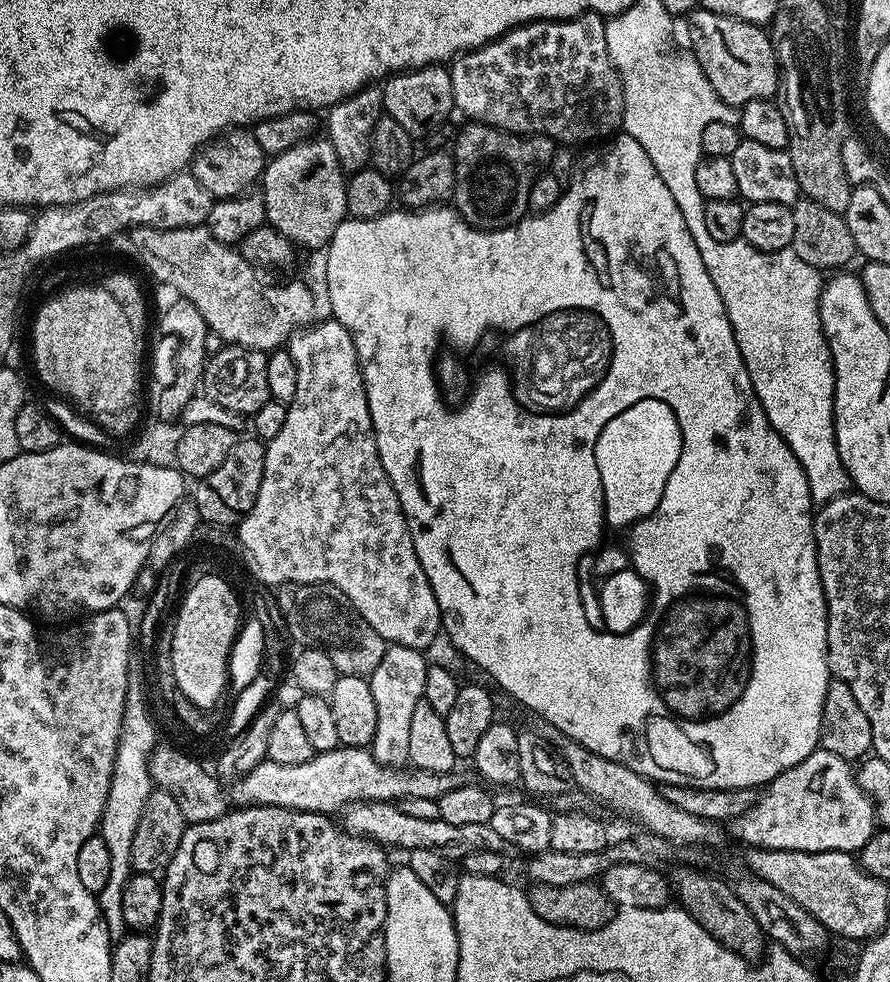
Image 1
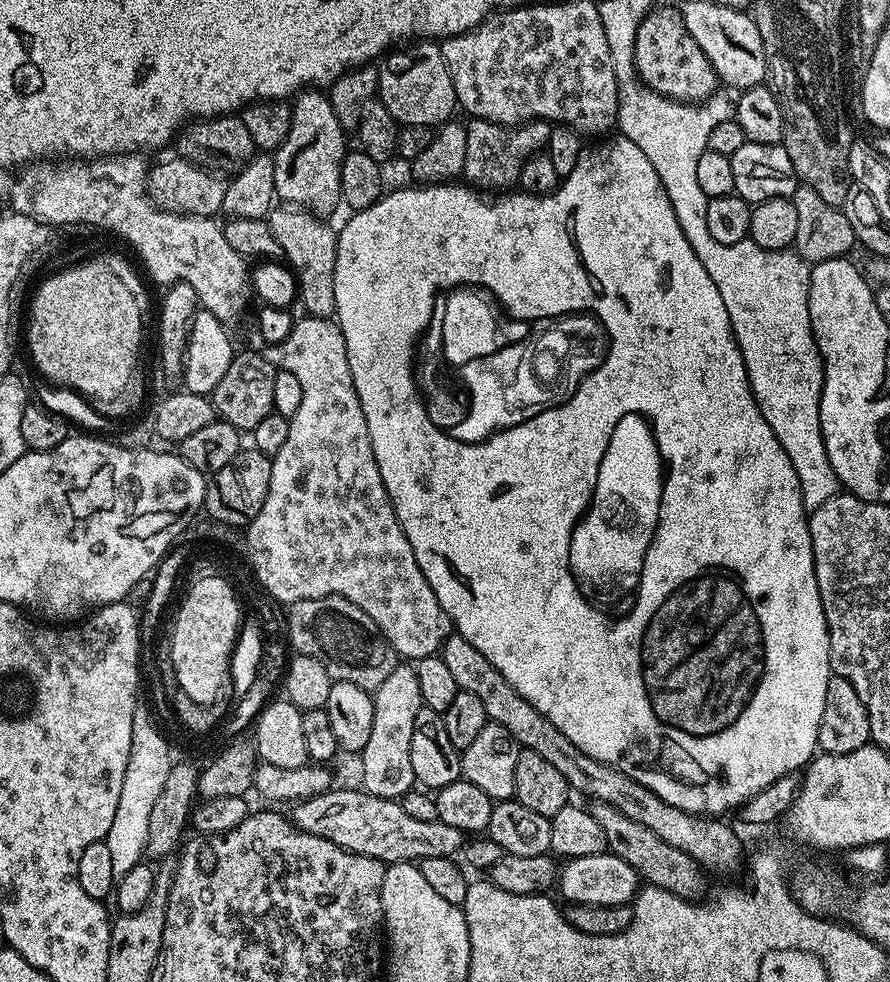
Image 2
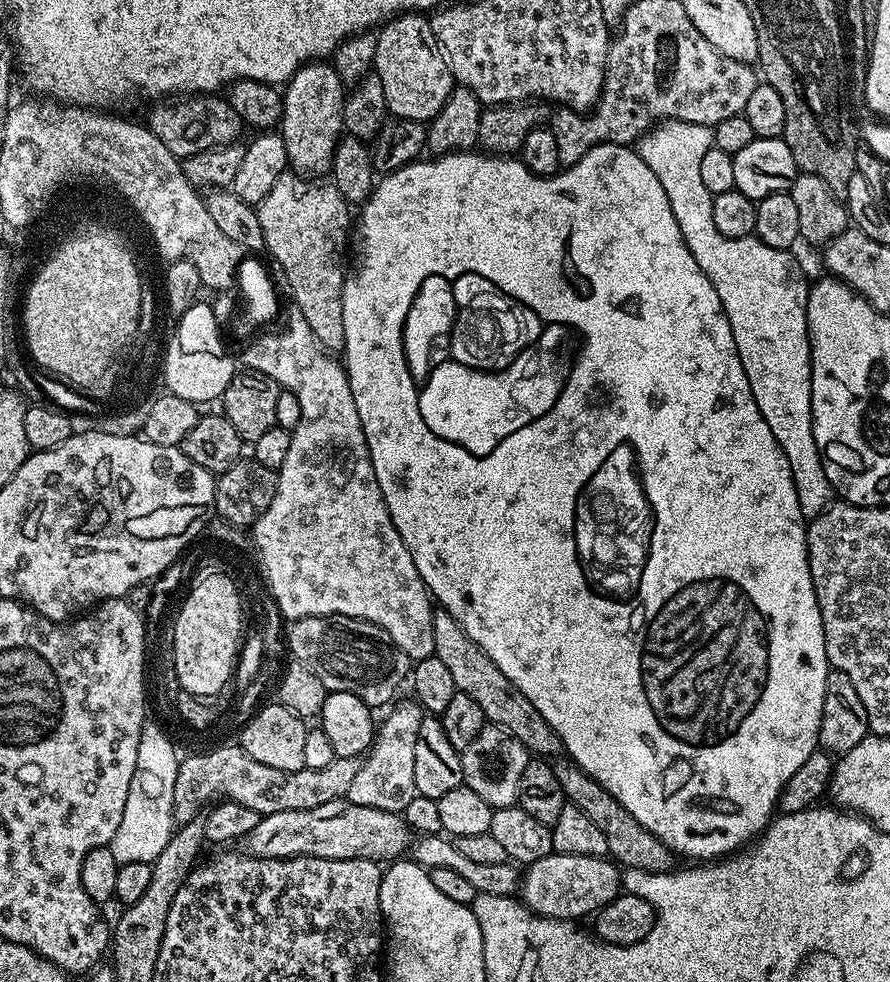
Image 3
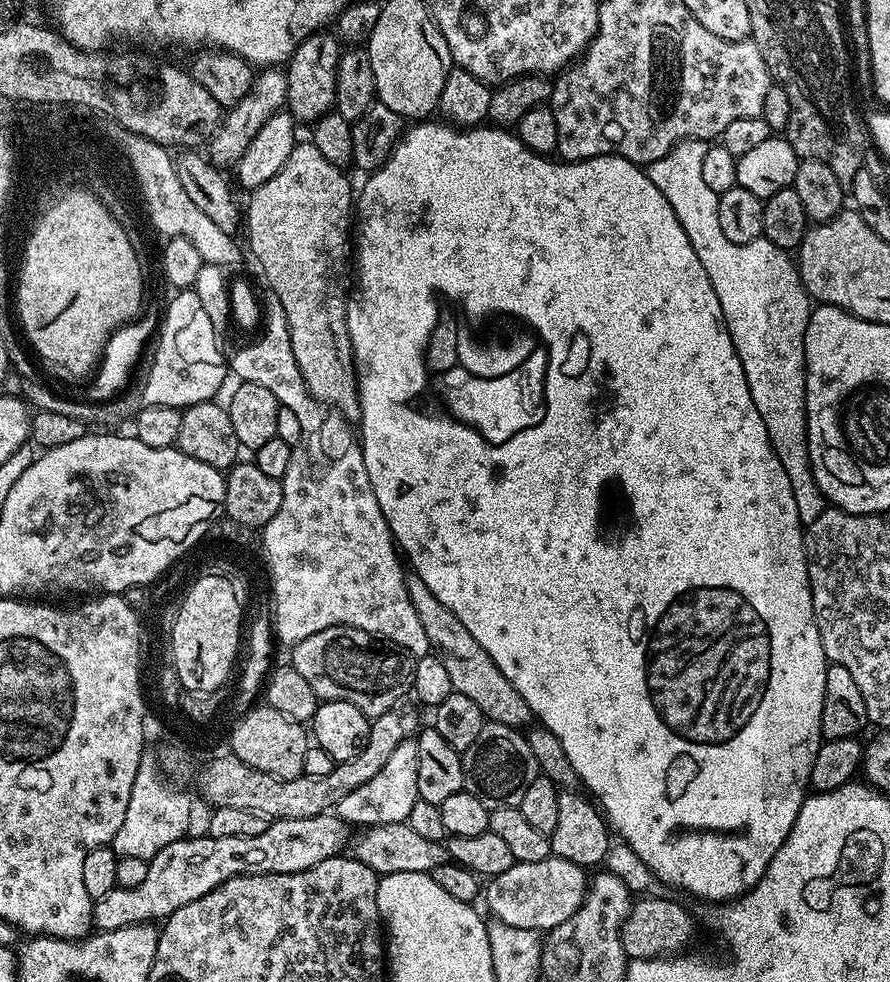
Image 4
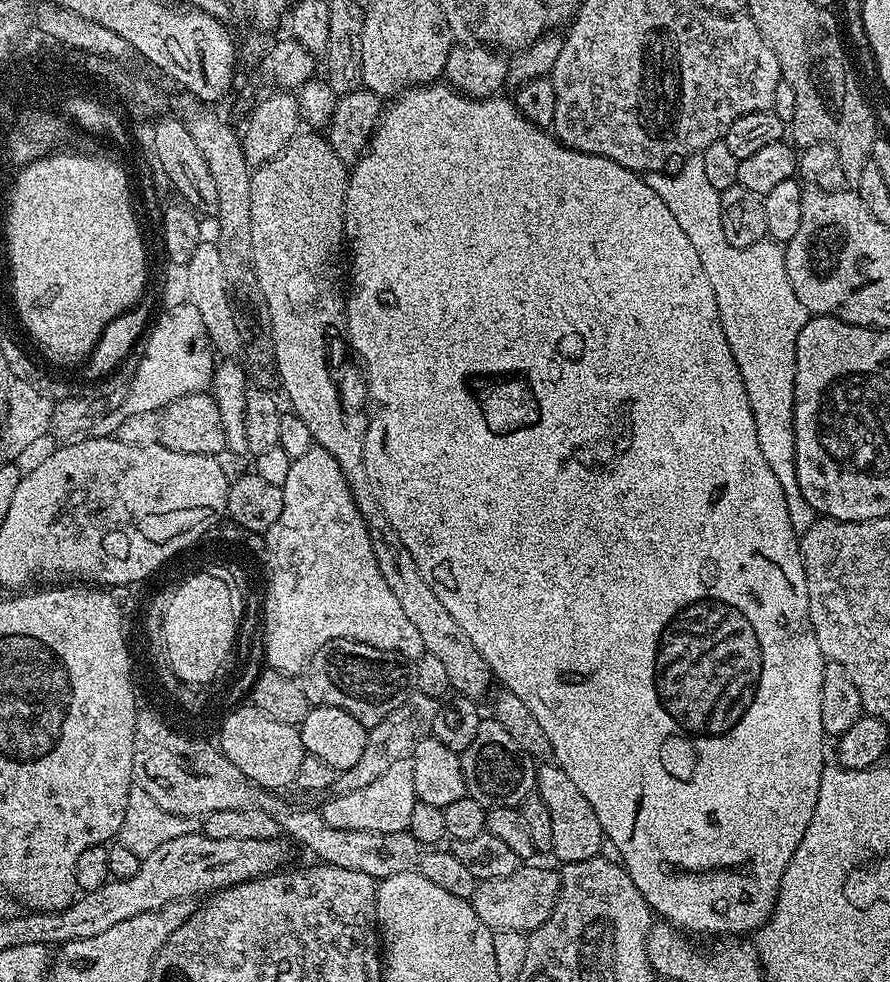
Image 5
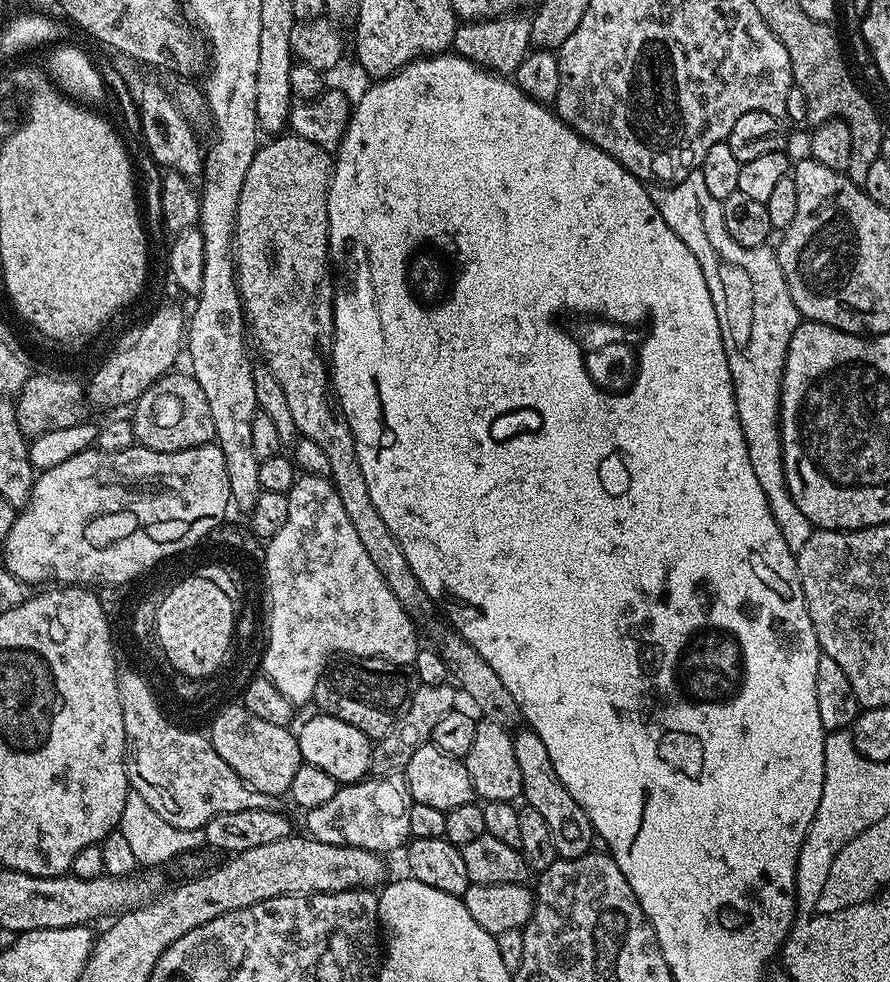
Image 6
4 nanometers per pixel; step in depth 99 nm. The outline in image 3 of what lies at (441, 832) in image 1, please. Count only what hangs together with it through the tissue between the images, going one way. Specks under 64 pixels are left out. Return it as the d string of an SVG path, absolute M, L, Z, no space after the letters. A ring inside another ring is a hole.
M349 800L326 802L323 806L314 806L314 810L282 810L269 816L261 816L258 826L246 837L247 855L262 858L292 860L295 856L313 856L331 860L375 860L392 862L403 857L413 843L414 833L404 821L403 815L386 810L374 810L372 806L358 806Z

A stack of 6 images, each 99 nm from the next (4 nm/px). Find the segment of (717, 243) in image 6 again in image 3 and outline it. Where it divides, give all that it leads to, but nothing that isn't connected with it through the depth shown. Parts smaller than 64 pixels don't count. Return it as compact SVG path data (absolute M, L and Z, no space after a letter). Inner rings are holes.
M665 120L645 132L638 141L642 162L646 162L646 166L654 170L658 182L662 182L662 190L666 190L666 198L670 198L670 210L674 210L678 230L682 230L682 238L686 238L686 246L690 246L690 254L694 254L694 262L702 266L702 274L706 274L714 290L718 290L754 402L758 402L758 410L762 410L762 418L766 418L766 426L770 426L770 434L774 434L778 446L782 446L782 454L786 454L787 467L790 474L794 474L794 490L798 490L798 506L805 518L811 518L827 510L828 505L833 503L834 493L830 478L826 478L826 470L822 470L822 458L818 454L818 442L814 442L812 425L812 359L806 318L810 280L804 277L791 251L766 246L766 242L756 239L755 235L731 240L718 234L712 213L713 194L706 190L700 172L702 158L713 146L709 125L681 120Z

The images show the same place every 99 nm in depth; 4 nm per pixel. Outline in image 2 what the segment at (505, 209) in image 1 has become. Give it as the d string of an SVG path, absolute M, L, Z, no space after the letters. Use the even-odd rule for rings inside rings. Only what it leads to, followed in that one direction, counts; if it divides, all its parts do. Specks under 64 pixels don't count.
M472 118L466 127L466 166L462 176L469 185L480 190L508 190L519 185L522 166L547 145L553 130L553 125L547 120L528 120L524 124L510 125Z

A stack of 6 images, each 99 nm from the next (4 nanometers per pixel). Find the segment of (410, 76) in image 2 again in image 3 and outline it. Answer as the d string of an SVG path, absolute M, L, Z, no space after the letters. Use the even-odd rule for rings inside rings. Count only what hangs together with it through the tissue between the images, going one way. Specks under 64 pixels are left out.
M415 12L393 16L379 29L374 75L382 82L389 113L402 120L433 120L454 87L450 66L432 33L431 19Z

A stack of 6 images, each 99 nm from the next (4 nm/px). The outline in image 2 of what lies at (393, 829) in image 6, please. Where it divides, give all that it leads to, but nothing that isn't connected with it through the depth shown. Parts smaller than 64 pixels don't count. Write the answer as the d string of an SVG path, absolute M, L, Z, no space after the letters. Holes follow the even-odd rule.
M398 666L378 686L372 697L374 702L374 727L370 730L364 751L359 753L360 772L364 775L363 791L378 798L399 801L416 784L414 766L410 763L410 738L414 734L414 717L424 707L422 690L418 690L415 667Z

